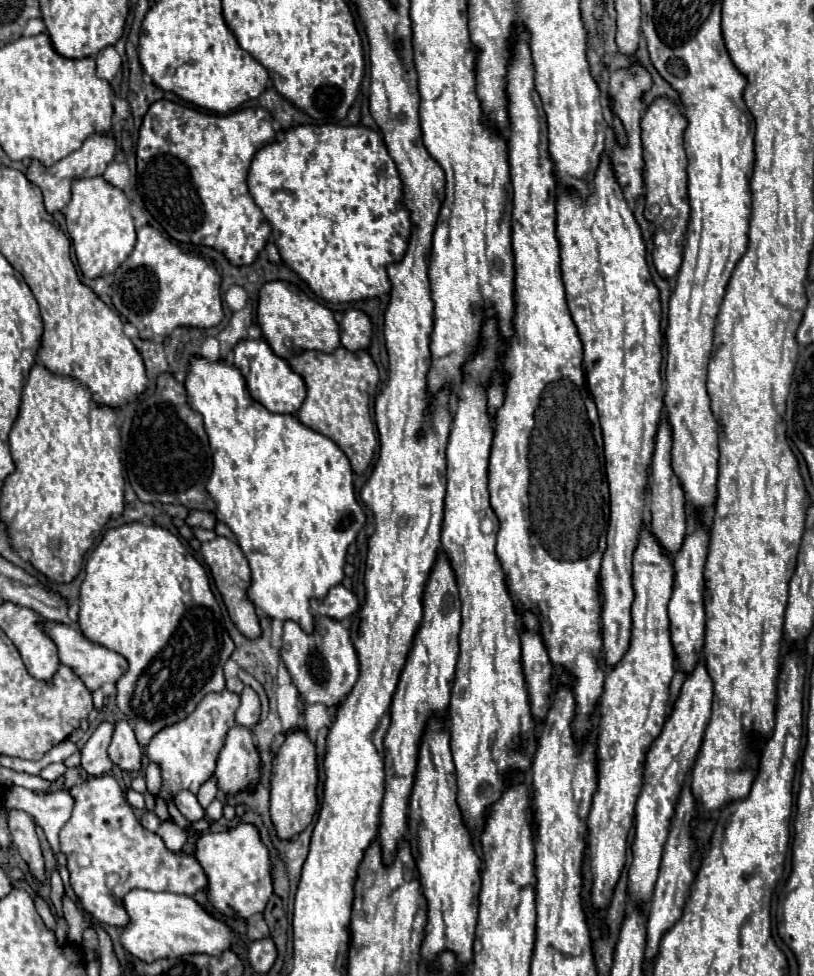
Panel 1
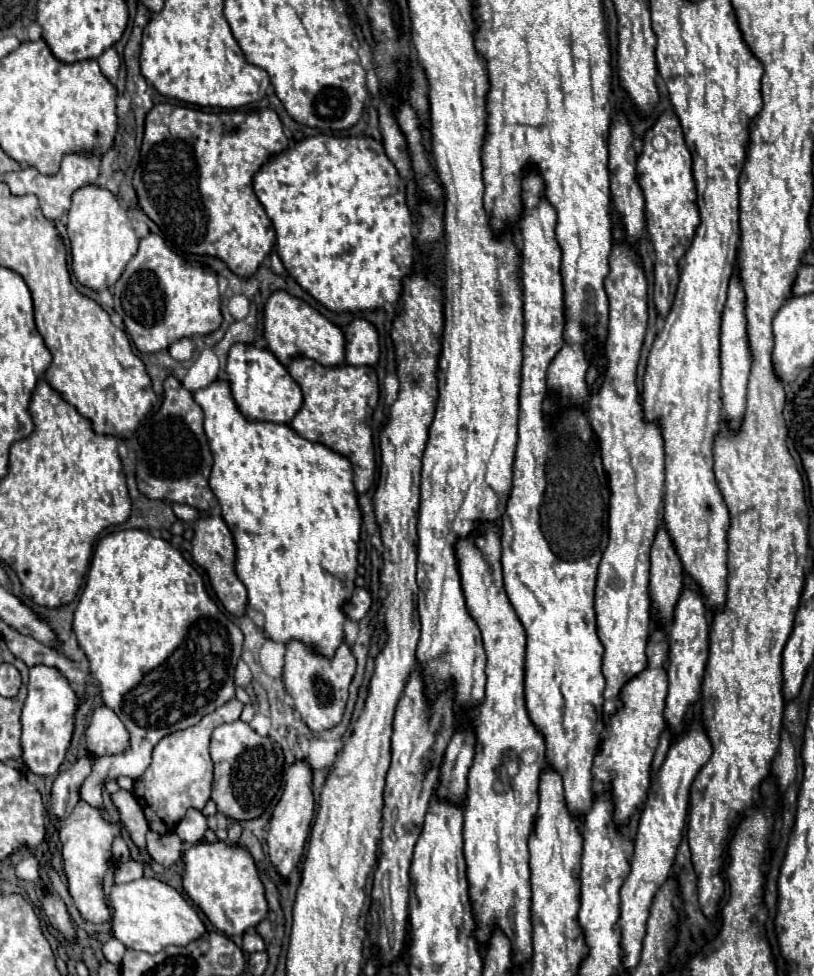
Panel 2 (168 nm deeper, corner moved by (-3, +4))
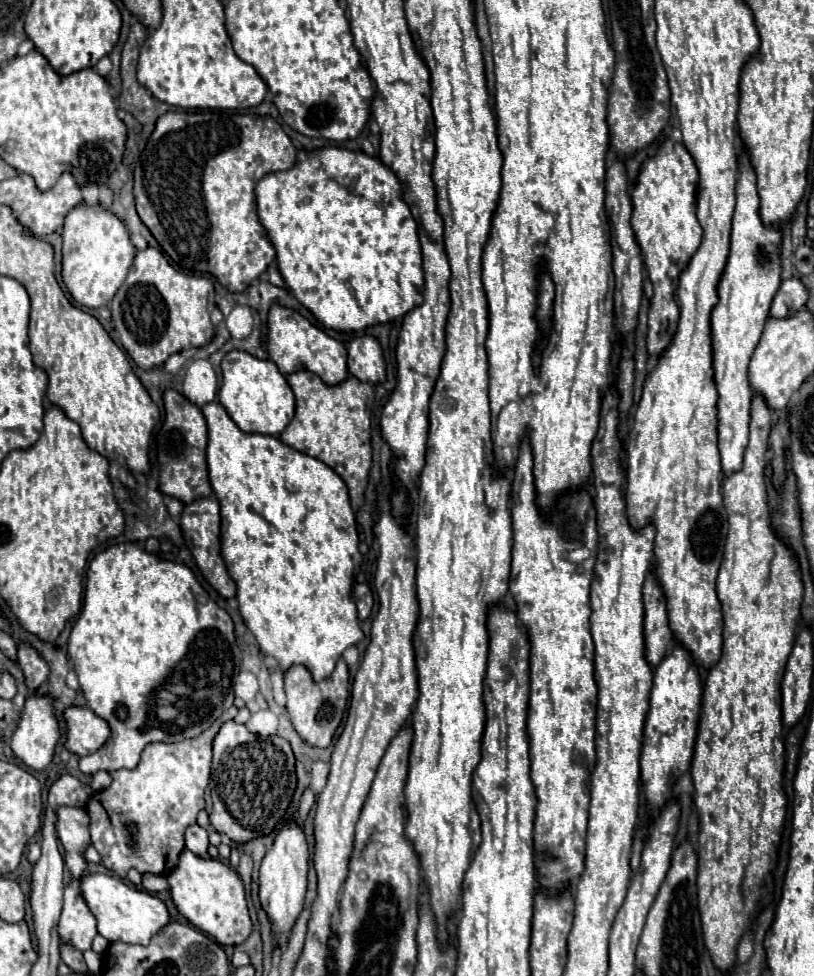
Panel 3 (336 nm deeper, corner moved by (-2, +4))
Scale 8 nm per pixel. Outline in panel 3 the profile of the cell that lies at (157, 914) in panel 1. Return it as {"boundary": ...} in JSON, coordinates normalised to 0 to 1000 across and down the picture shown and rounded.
{"boundary":[[[125,893],[106,895],[101,898],[98,914],[120,945],[120,957],[128,959],[133,965],[150,963],[155,967],[182,967],[182,963],[192,957],[192,951],[199,951],[201,947],[211,945],[209,934],[197,920],[150,904],[145,898]]]}

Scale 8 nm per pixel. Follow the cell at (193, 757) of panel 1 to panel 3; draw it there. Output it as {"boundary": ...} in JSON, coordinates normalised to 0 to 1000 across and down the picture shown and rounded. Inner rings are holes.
{"boundary":[[[280,725],[256,750],[248,750],[241,758],[224,758],[216,762],[182,762],[174,768],[174,777],[165,789],[140,789],[135,791],[138,801],[133,807],[115,811],[111,818],[106,832],[111,836],[111,861],[113,867],[123,875],[123,885],[140,893],[147,900],[155,900],[160,889],[167,889],[172,895],[197,895],[206,898],[216,887],[226,867],[226,850],[241,842],[243,832],[251,828],[251,811],[258,801],[258,779],[260,779],[260,758],[268,752],[270,744],[290,734],[292,725]],[[123,824],[128,830],[123,830]],[[157,846],[167,848],[167,855],[157,850]]]}

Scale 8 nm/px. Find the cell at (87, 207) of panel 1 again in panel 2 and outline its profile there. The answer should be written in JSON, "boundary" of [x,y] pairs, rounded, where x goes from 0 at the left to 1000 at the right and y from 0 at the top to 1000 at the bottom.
{"boundary":[[[107,189],[92,195],[82,223],[82,240],[87,246],[90,279],[95,287],[112,297],[136,295],[171,252],[171,244],[156,223],[156,215],[149,213],[141,199],[119,189]]]}

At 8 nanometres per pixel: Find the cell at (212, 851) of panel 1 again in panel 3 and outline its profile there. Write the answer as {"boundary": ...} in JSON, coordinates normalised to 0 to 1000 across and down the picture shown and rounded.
{"boundary":[[[226,871],[219,887],[206,895],[206,906],[209,906],[211,924],[216,926],[219,934],[226,941],[231,941],[236,949],[263,959],[273,969],[290,969],[305,961],[310,953],[310,945],[305,936],[300,906],[292,893],[287,893],[273,881],[241,877]]]}

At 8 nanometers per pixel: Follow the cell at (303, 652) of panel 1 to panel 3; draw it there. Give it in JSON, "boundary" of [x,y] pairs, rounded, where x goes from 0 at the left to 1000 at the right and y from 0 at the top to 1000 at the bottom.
{"boundary":[[[418,674],[413,680],[413,686],[405,691],[405,695],[396,697],[396,699],[386,699],[381,689],[376,684],[356,684],[349,691],[349,701],[351,701],[351,727],[356,734],[356,740],[361,744],[361,748],[366,750],[366,754],[378,760],[381,764],[388,766],[403,766],[408,762],[410,750],[415,748],[423,730],[425,730],[425,721],[428,721],[428,703],[430,703],[430,693],[428,693],[428,682],[425,678]]]}

